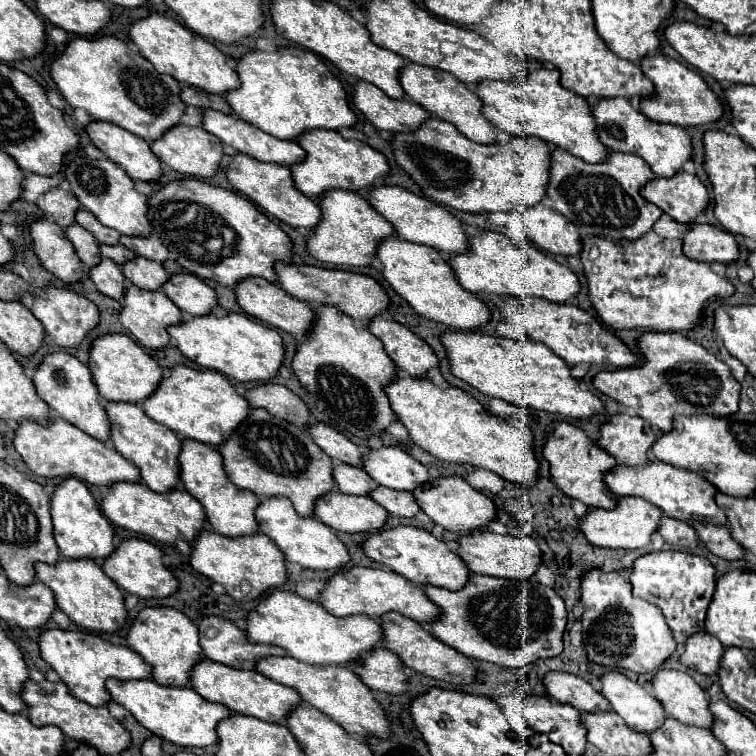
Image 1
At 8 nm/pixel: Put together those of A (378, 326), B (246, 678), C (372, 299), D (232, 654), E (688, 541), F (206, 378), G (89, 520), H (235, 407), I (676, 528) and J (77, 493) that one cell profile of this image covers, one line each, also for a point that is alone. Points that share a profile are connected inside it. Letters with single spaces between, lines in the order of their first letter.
A
B
C
D
E I
F H
G J

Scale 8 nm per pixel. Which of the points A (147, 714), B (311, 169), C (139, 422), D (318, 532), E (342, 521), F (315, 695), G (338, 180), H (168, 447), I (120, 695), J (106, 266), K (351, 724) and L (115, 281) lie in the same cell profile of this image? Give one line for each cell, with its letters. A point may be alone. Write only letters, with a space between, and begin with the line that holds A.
A I
B G
C H
D
E
F K
J L

